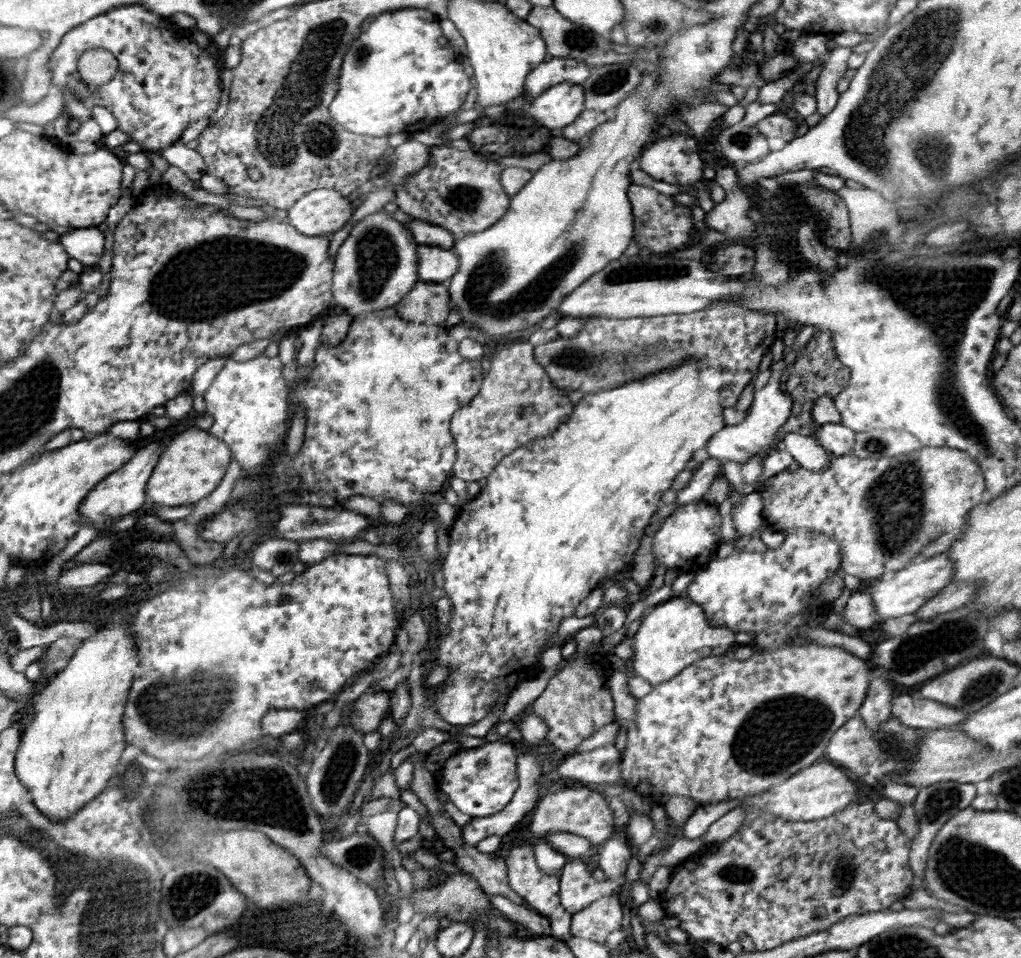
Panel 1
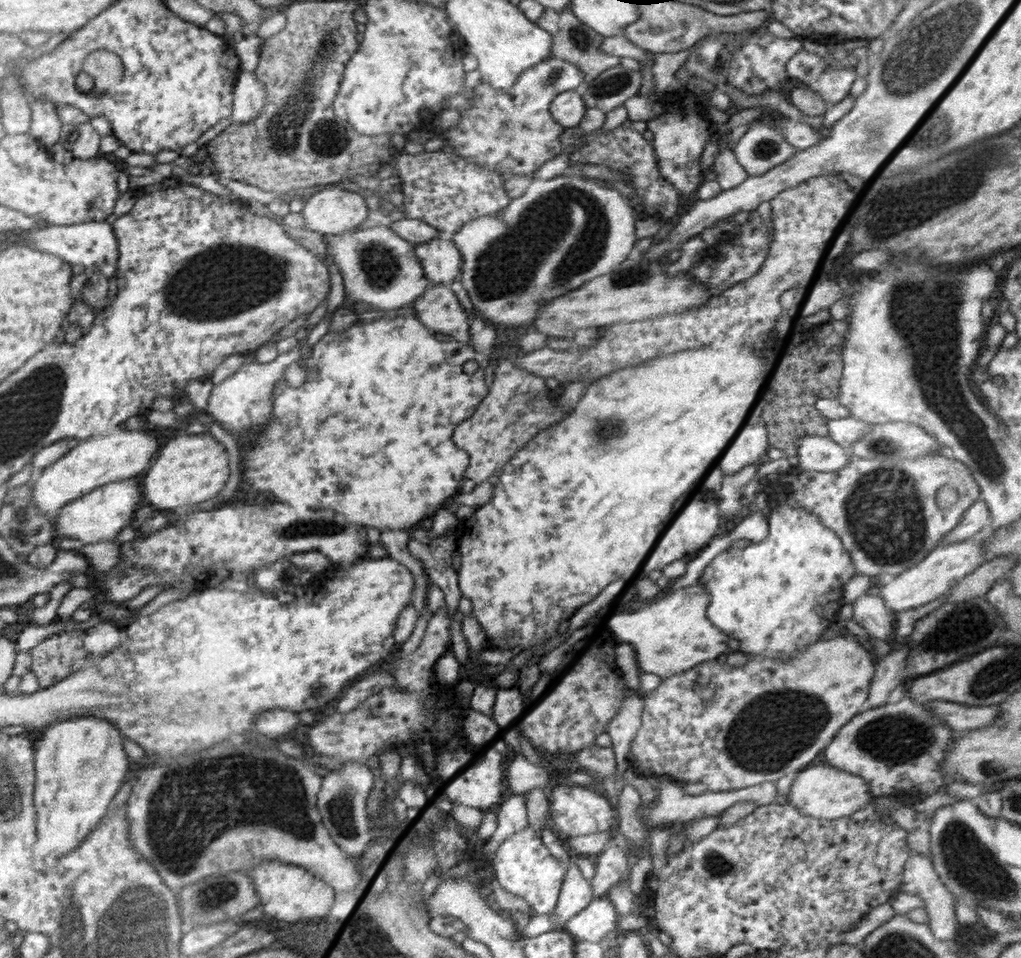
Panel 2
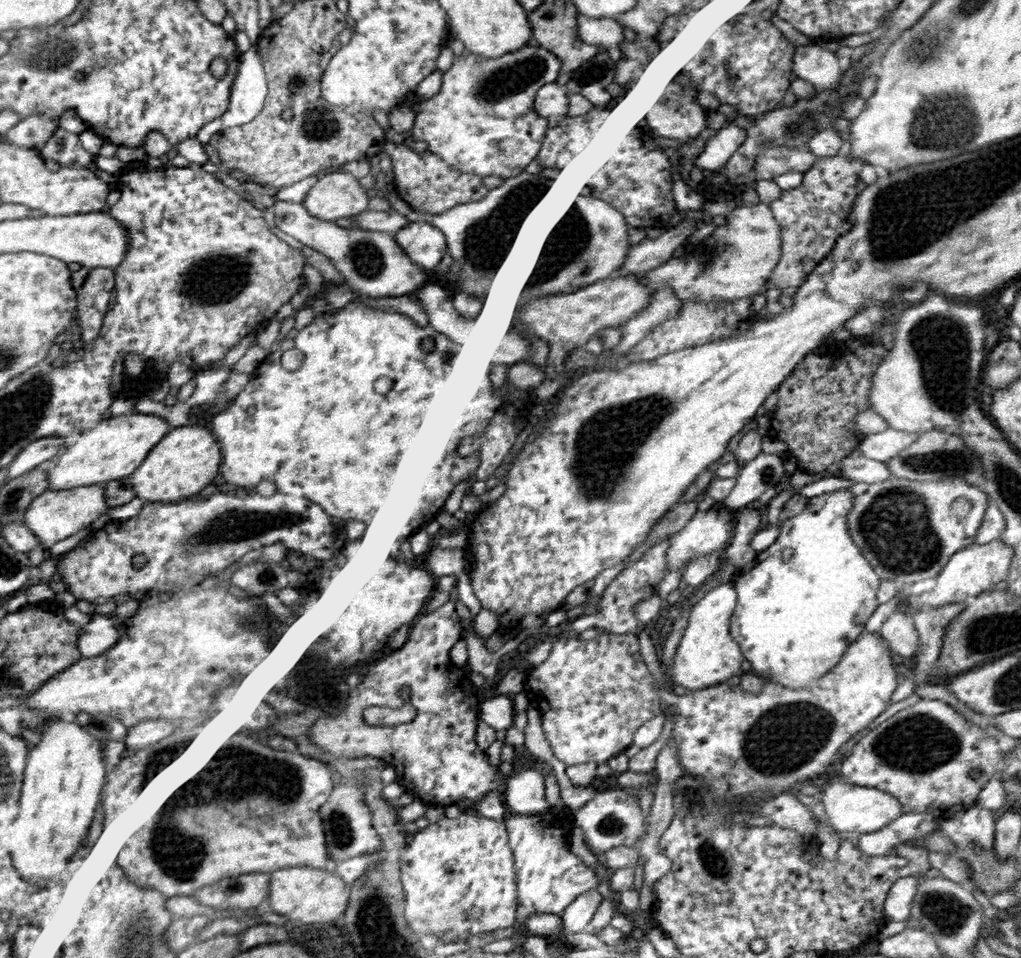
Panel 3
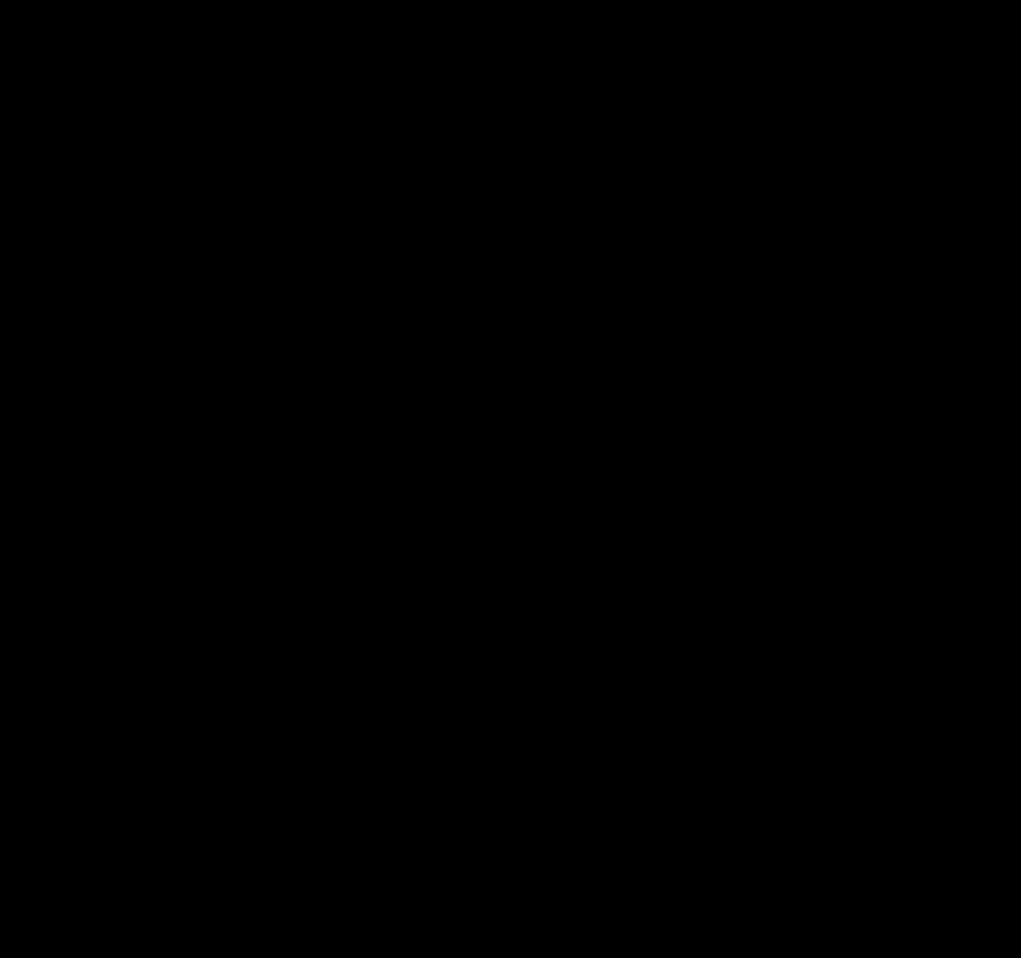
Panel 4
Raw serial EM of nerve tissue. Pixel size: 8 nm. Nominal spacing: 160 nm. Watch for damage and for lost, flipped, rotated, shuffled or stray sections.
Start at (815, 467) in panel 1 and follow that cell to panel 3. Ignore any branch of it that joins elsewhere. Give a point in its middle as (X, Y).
(863, 470)

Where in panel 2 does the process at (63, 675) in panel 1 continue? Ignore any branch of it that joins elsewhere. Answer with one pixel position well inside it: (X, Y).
(81, 762)

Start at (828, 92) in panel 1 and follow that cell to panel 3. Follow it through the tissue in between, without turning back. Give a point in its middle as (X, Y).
(823, 68)

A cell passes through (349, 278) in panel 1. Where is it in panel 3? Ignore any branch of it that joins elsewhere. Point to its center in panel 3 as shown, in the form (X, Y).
(372, 261)

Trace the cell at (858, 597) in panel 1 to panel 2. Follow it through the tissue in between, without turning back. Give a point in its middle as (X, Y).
(870, 613)

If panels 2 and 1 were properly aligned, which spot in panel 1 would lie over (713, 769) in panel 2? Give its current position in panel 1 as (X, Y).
(720, 774)

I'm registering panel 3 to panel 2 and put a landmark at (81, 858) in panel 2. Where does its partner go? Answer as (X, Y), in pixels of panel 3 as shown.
(67, 848)

